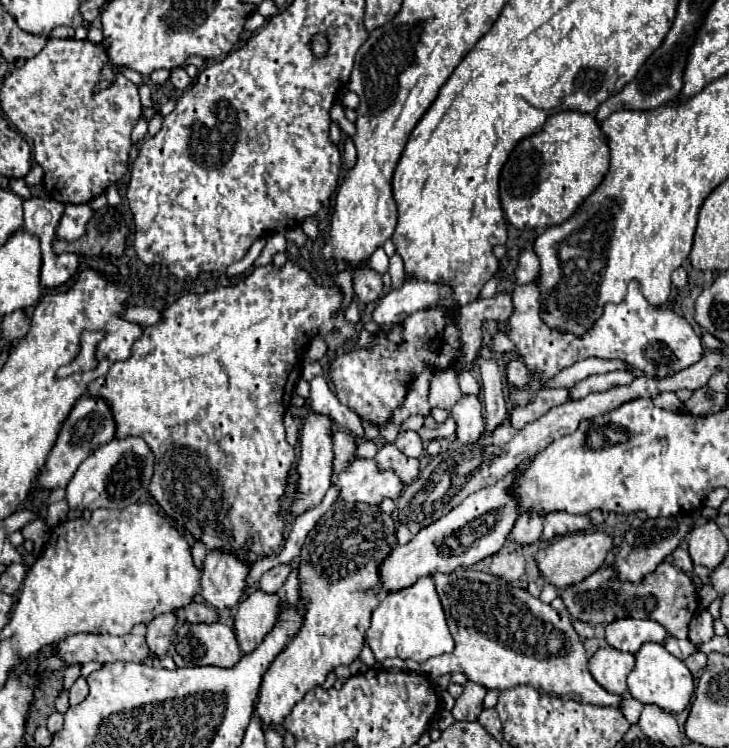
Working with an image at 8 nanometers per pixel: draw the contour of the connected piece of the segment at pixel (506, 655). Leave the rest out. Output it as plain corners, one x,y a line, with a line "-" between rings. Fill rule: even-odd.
475,569
435,575
433,581
455,639
455,649
421,663
421,671
429,681
445,673
463,673
469,681
487,689
503,691
529,683
540,693
597,707
621,707
623,697
605,691
591,677
583,641
573,629
573,619
567,611
557,611
529,591

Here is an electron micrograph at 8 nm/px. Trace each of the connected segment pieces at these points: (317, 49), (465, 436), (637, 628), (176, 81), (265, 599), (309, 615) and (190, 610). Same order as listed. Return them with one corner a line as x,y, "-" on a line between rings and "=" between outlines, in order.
319,33
319,35
315,35
315,37
311,39
311,51
313,51
315,57
323,57
327,49
329,49
329,45
327,45
327,41
325,41
325,35
=
463,395
455,403
451,417
457,423
457,439
461,443
475,443
485,431
483,405
475,395
=
617,619
605,627
605,639
623,653
637,653
647,641
663,643
667,631
651,619
=
173,69
171,71
171,83
179,89
179,91
183,91
183,89
187,89
189,85
191,85
191,77
185,73
185,69
=
253,591
245,601
239,603
239,611
235,615
235,637
243,655
255,651
261,645
263,637
277,623
281,597
267,595
263,591
=
335,503
329,511
319,519
313,531
309,531
305,545
299,555
299,581
303,597
307,599
305,619
299,633
291,639
291,643
275,657
267,673
261,681
261,691
255,701
255,715
261,721
261,727
267,729
271,725
281,725
283,719
293,711
295,703
307,695
307,691
323,685
327,675
335,671
339,665
351,665
359,659
361,647
365,643
365,633
369,627
369,619
373,609
379,605
379,575
377,565
387,557
387,553
395,547
395,521
391,515
381,513
377,505
365,503
=
193,601
189,603
185,609
183,609
183,615
185,615
185,621
187,623
215,623
219,617
217,617
217,611
211,609
207,603
203,601

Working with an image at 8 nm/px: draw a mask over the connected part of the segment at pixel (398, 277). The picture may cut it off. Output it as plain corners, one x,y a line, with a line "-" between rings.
397,253
391,257
389,275
391,275
391,279
393,279
393,287
395,287
395,289
403,285
403,281
405,281
405,271
403,271
403,261
401,261
401,257
399,257

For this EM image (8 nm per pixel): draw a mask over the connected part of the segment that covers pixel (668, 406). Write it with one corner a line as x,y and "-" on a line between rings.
659,393
651,401
655,403
655,407
665,409
665,411
683,411
683,403
677,399
675,393

